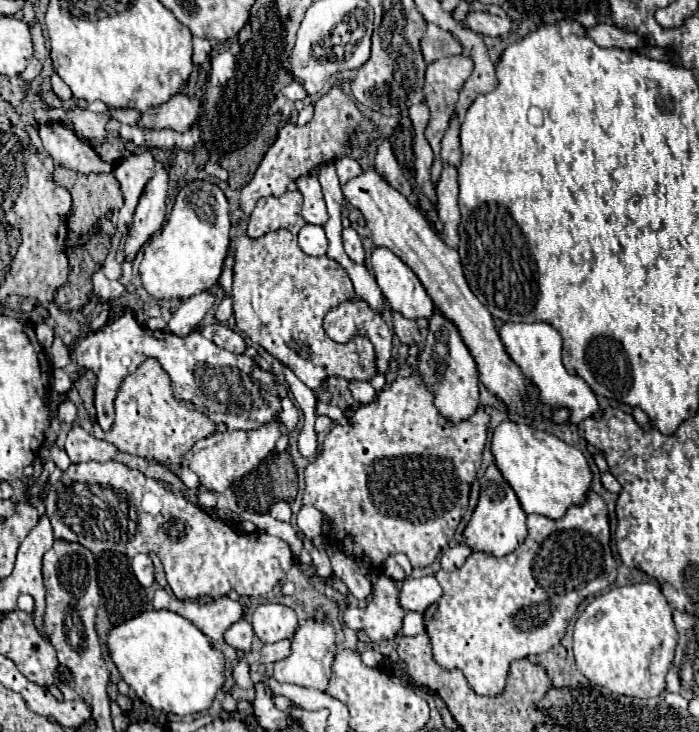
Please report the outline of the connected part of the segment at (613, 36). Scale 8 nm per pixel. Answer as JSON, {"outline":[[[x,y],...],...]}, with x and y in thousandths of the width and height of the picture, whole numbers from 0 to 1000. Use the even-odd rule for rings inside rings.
{"outline":[[[858,31],[850,40],[841,40],[841,48],[858,61],[858,64],[884,64],[884,67],[916,67],[924,64],[921,51],[904,45],[904,42],[893,42],[876,34],[864,34]]]}

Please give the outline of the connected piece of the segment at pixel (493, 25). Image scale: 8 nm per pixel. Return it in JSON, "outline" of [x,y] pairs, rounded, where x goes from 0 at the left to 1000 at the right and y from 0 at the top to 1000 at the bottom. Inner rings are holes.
{"outline":[[[670,15],[664,34],[672,37],[678,45],[701,48],[701,51],[721,48],[730,42],[730,26],[718,26],[718,23],[692,18],[692,15]]]}

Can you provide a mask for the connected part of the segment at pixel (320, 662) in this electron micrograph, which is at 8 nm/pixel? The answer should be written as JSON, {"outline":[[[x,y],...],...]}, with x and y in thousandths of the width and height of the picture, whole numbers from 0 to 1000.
{"outline":[[[438,846],[415,873],[415,895],[409,900],[401,900],[392,906],[389,925],[401,933],[421,933],[429,939],[443,939],[464,944],[472,930],[472,911],[481,892],[481,862],[475,851],[455,848],[455,846]]]}

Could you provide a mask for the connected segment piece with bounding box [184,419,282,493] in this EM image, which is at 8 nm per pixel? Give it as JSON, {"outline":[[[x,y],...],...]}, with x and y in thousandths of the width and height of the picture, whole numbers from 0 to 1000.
{"outline":[[[389,572],[386,578],[361,586],[361,589],[320,589],[306,592],[303,597],[286,600],[269,619],[266,619],[266,635],[286,652],[286,660],[295,663],[306,673],[318,673],[329,665],[332,657],[349,652],[355,643],[361,643],[381,622],[389,619],[398,597],[401,597],[401,575]]]}

